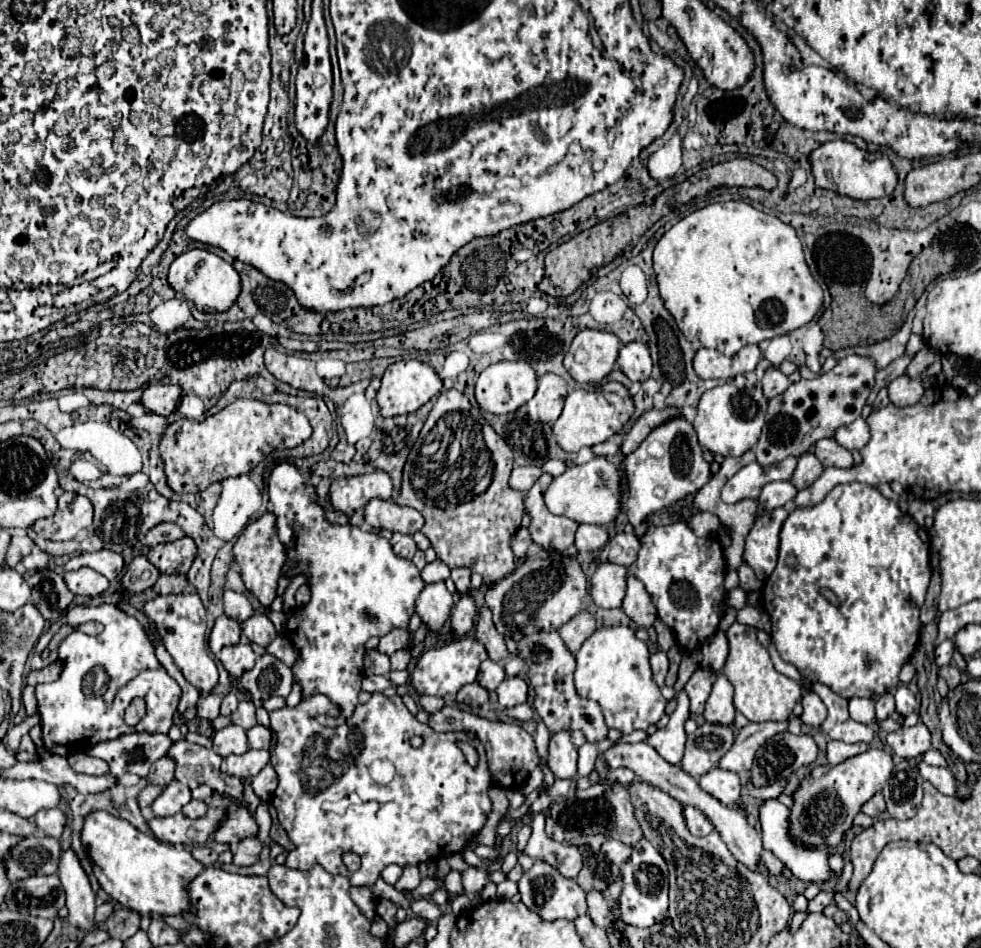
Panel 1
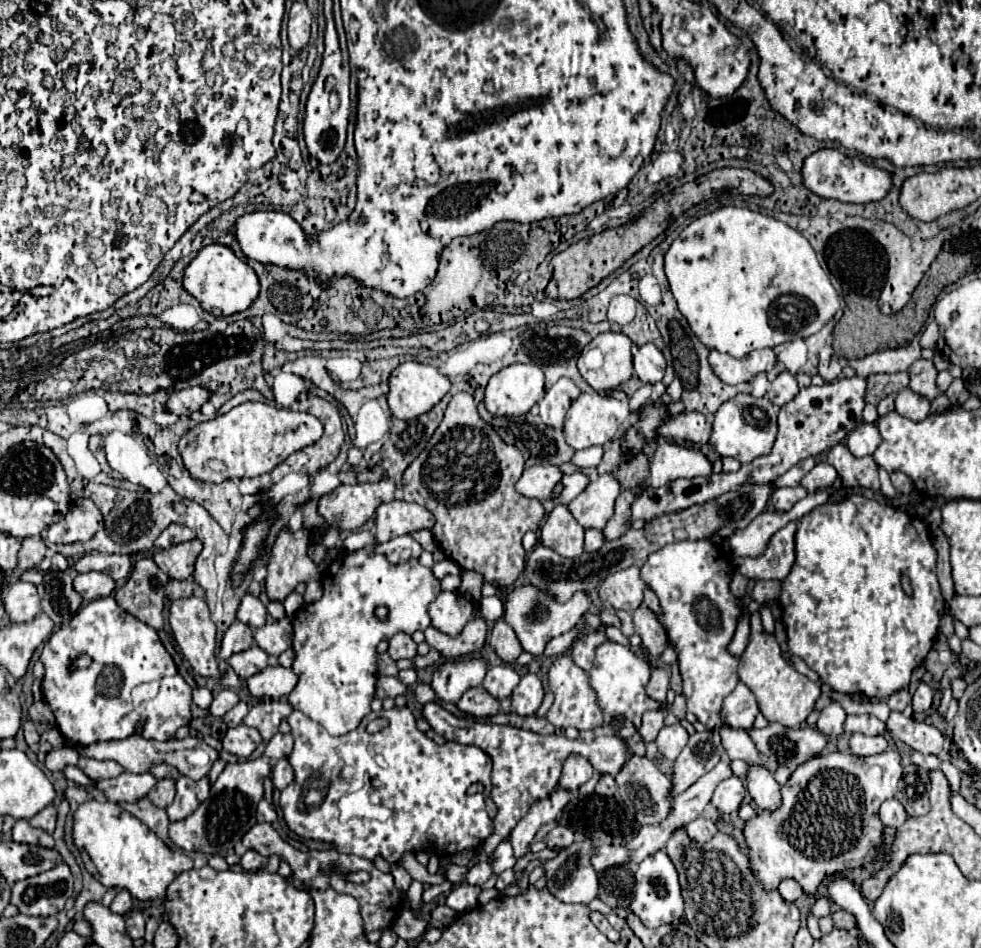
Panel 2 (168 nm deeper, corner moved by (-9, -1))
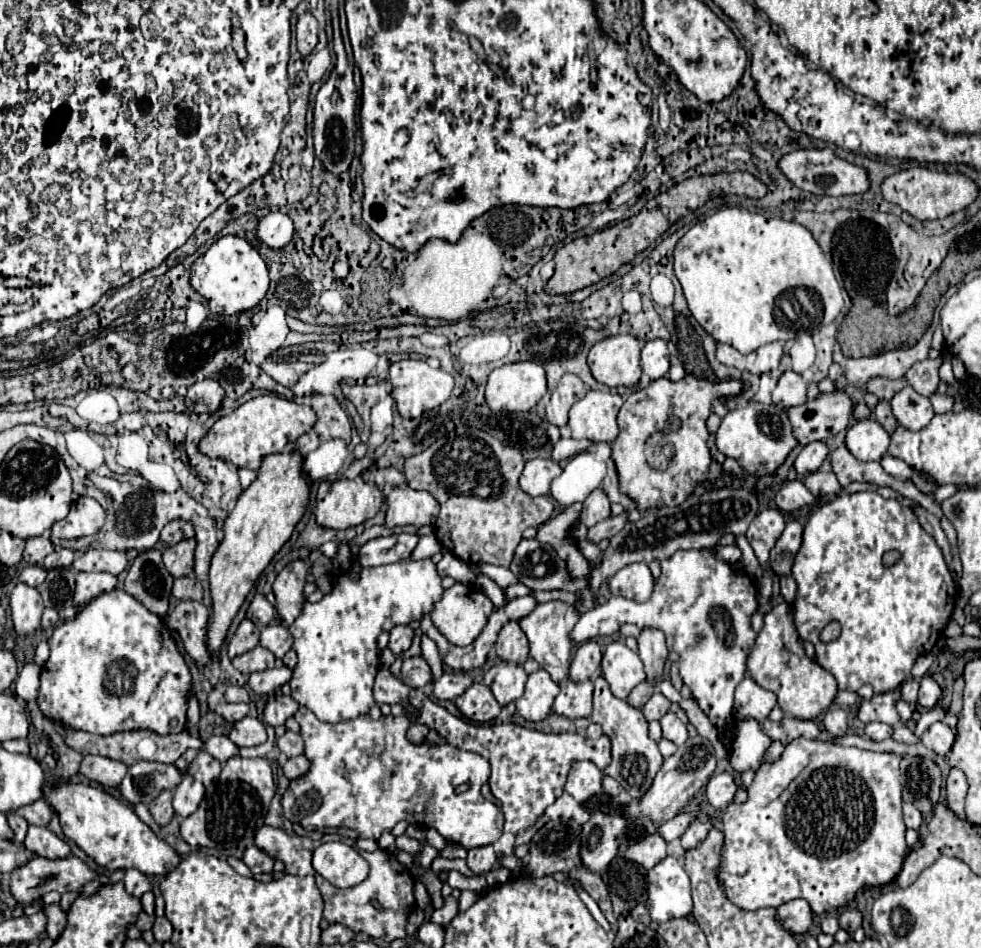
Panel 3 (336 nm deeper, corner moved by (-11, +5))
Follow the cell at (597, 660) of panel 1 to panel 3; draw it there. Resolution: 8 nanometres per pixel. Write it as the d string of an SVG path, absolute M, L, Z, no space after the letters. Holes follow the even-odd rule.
M623 642L607 644L601 662L601 672L611 686L611 692L621 700L625 700L627 694L639 682L645 680L641 658L637 656L637 652L629 650Z

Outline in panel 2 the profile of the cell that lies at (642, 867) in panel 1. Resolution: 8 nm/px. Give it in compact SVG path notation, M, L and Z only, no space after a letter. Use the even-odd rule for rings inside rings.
M663 848L655 854L647 856L639 864L639 868L635 872L635 896L629 904L629 910L635 916L639 916L639 920L647 928L657 928L661 924L671 924L673 920L683 918L683 900L681 900L681 887L679 880L677 880L677 870Z

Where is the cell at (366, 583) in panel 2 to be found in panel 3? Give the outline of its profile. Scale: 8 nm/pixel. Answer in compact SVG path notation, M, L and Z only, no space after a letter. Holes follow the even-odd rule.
M403 560L397 564L377 566L377 568L361 568L361 576L355 582L349 572L337 576L331 594L323 596L321 602L311 604L305 602L301 616L293 622L289 632L295 638L293 650L299 656L299 662L293 670L291 696L301 706L307 706L315 716L323 722L341 722L353 720L357 716L367 714L375 706L373 698L373 680L379 670L379 648L377 636L383 630L391 630L397 624L409 624L411 620L421 620L423 614L431 612L431 606L441 598L443 586L441 578L431 560Z

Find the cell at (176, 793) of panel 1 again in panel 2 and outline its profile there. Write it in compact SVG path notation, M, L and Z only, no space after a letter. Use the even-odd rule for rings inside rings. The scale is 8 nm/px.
M181 776L177 780L177 794L175 800L167 806L167 816L171 822L175 820L183 820L185 816L189 816L195 808L199 806L197 798L195 798L195 782Z

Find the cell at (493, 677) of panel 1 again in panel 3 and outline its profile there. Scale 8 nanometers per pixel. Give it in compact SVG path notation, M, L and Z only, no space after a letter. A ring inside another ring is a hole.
M499 662L483 676L483 682L491 688L501 706L507 706L509 702L515 702L523 696L525 680L527 674L523 666L511 662Z

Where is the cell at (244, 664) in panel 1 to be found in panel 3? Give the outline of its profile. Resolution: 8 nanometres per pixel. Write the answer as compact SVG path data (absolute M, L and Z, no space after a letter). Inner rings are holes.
M255 646L247 654L241 654L241 656L233 658L231 662L243 674L251 674L251 672L257 672L257 670L275 668L275 656L267 648L263 648L263 646Z

